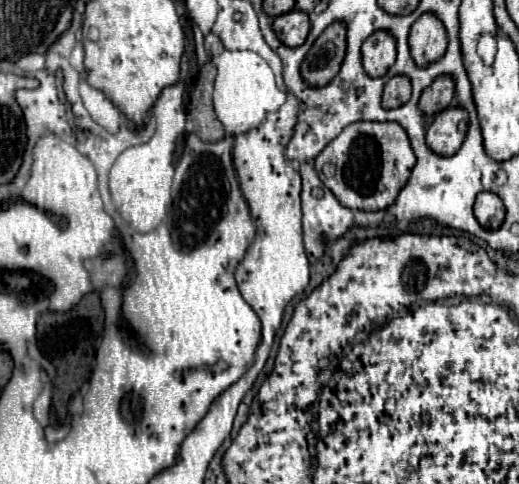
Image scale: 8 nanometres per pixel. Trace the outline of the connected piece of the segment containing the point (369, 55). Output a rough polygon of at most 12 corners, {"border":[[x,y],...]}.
{"border":[[378,30],[362,44],[370,76],[384,76],[396,62],[396,40]]}

